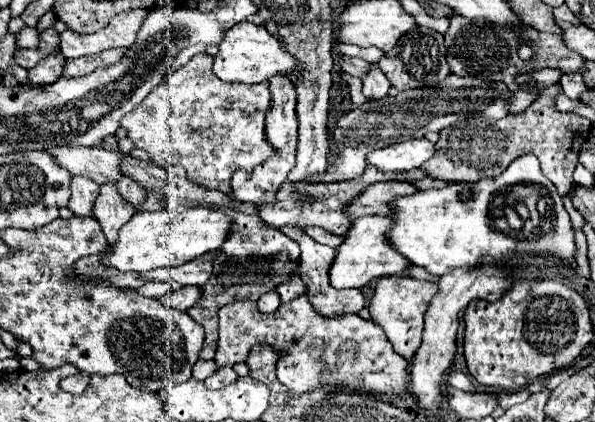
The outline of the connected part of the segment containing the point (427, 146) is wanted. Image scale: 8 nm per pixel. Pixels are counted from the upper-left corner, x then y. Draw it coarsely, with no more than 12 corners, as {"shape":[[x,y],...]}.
{"shape":[[426,138],[368,154],[378,170],[408,172],[436,152]]}

